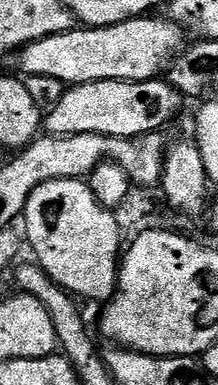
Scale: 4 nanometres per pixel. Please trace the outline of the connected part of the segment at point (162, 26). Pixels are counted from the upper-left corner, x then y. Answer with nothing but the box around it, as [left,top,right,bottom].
[20,17,186,85]

